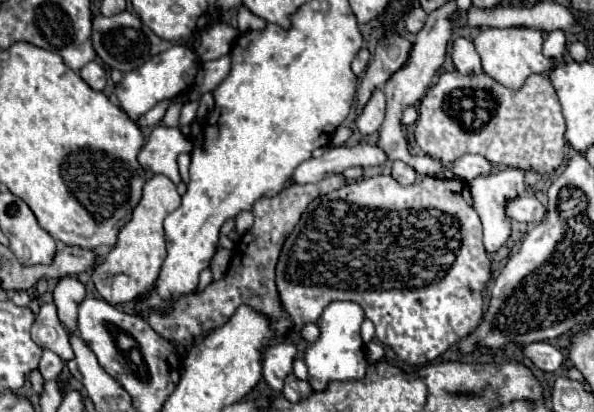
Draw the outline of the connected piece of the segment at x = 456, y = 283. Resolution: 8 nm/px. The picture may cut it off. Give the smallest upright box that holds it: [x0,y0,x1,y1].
[277,175,491,367]

